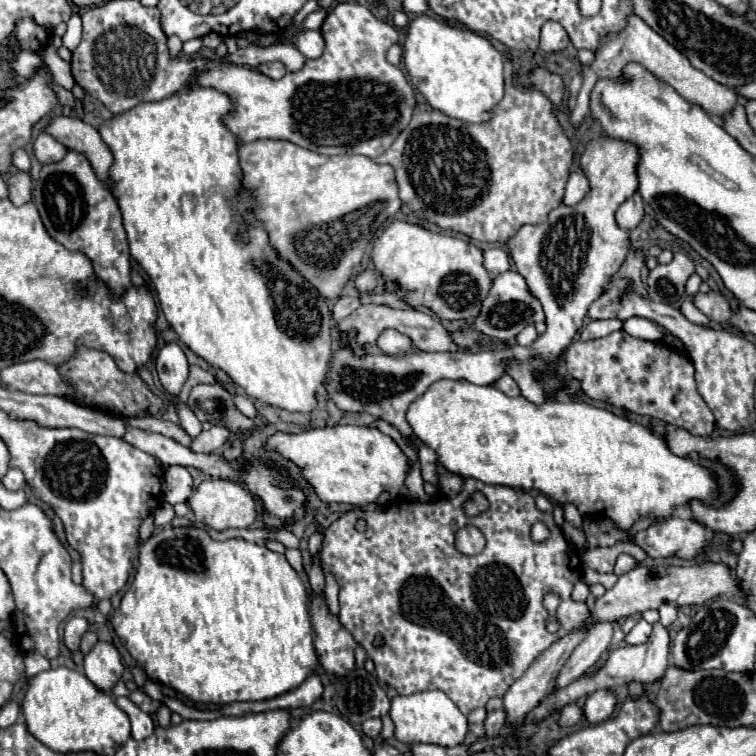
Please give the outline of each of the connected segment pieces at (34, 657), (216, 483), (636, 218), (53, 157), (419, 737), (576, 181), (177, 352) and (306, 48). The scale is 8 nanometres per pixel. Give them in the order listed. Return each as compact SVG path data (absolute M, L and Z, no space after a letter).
M27 652L25 654L25 676L27 678L31 678L31 676L35 676L35 672L41 672L43 668L51 668L49 666L49 660L47 658L43 658L41 654L31 654L31 652Z
M205 480L197 486L197 490L191 494L191 498L187 500L187 504L191 506L191 510L195 512L195 518L205 524L211 526L215 530L225 530L225 528L249 528L255 522L257 510L255 510L255 498L253 494L243 488L237 482L231 480Z
M635 192L617 208L615 220L621 230L631 230L643 220L643 198L639 196L639 192Z
M41 132L35 140L33 140L33 154L41 164L51 164L51 162L59 162L65 156L67 148L57 142L53 136Z
M423 690L411 696L397 696L391 700L391 718L395 724L395 738L405 744L425 742L437 746L459 746L469 732L467 716L453 704L453 700L441 690Z
M571 172L569 180L567 180L567 186L565 186L565 196L563 196L563 204L565 206L575 206L585 194L587 194L587 178L585 174L579 174L579 172Z
M173 342L165 344L157 356L157 374L163 384L163 388L171 394L177 396L189 376L189 364L183 354L183 350Z
M305 30L297 36L297 42L295 46L307 56L307 58L319 58L323 54L323 48L325 48L325 42L323 42L323 36L321 32L315 32L315 30Z

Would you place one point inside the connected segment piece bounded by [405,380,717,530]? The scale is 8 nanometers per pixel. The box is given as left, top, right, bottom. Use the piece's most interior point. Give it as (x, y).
(572, 452)

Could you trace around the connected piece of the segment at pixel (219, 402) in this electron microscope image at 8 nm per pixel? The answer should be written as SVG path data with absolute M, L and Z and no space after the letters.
M223 384L195 386L189 394L187 404L201 422L211 422L213 426L227 426L231 432L255 428L253 420L243 416L235 408L233 394Z

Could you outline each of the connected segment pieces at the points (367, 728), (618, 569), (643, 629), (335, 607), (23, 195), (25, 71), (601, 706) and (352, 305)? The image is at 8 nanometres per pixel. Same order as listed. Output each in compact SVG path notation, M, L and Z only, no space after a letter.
M381 718L365 720L365 722L363 722L363 732L365 732L369 738L379 738L379 734L381 734Z
M619 554L619 556L617 556L617 564L615 564L615 574L621 576L621 574L625 574L625 572L637 568L637 566L639 566L639 562L637 562L633 556L629 556L629 554Z
M639 618L639 622L633 626L633 630L625 636L625 642L627 644L643 644L649 640L651 630L653 630L653 626L649 622L645 622L643 618Z
M331 572L325 574L325 588L323 588L323 592L325 592L325 598L327 598L329 610L331 610L333 614L337 614L337 612L339 612L339 602L337 602L339 584L337 584L337 580L335 580L335 576L333 576Z
M17 172L7 178L9 188L9 200L15 206L23 206L31 200L31 174L29 172Z
M23 50L23 52L19 52L19 56L17 56L17 58L15 58L15 62L11 64L11 68L15 70L15 74L17 74L17 76L31 78L37 70L45 68L45 64L43 64L43 60L41 60L37 54L31 54L31 52Z
M605 688L597 690L587 698L587 702L583 706L585 718L589 724L603 722L613 714L615 706L617 706L617 696L611 690L605 690Z
M341 296L341 298L335 302L335 306L333 306L333 318L335 318L335 320L343 320L343 318L347 318L353 310L357 310L359 306L361 306L361 302L359 302L357 296Z

